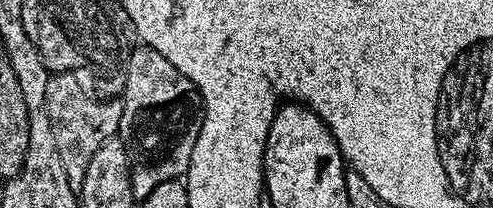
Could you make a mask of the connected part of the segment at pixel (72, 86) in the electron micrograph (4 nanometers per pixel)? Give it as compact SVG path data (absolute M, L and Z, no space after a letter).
M55 72L49 77L51 80L45 81L44 87L42 88L42 93L46 99L46 113L50 119L50 129L52 130L52 138L56 138L56 150L60 154L60 162L64 165L64 174L68 178L68 182L74 189L81 189L82 183L84 182L84 174L88 174L88 162L92 162L92 154L96 154L96 150L100 150L100 146L106 140L115 139L119 135L118 124L122 120L122 100L118 98L99 98L93 91L86 92L86 88L81 84L79 73L76 72Z

